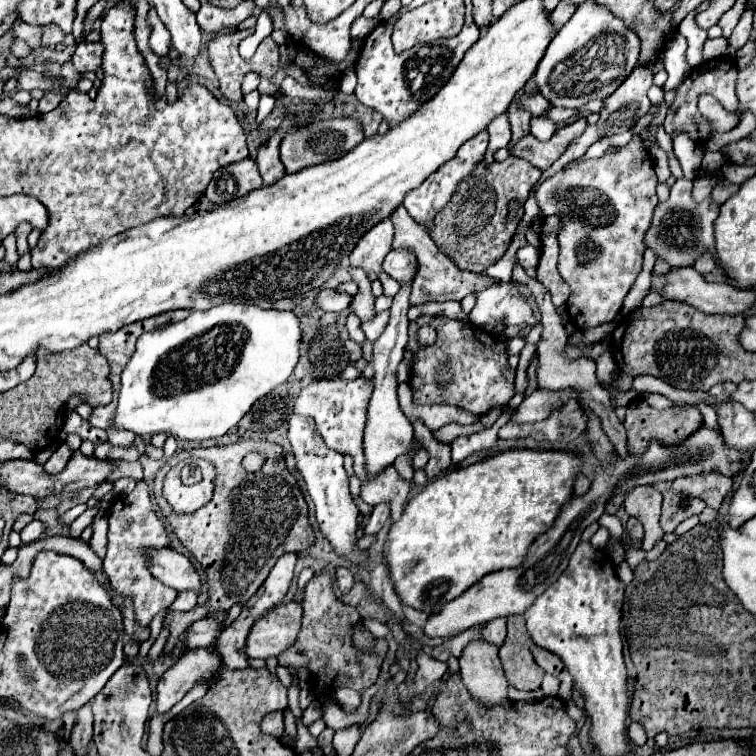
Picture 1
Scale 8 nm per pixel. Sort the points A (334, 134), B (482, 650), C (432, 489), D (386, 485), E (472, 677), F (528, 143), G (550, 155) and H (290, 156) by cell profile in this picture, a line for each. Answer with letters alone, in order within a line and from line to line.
A H
B E
C
D
F G

